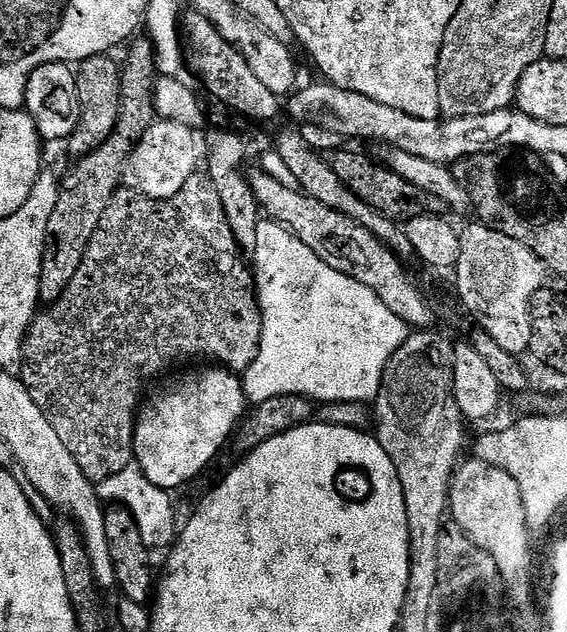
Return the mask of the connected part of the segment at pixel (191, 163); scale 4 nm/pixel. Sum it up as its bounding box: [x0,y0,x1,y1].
[123,119,201,201]

